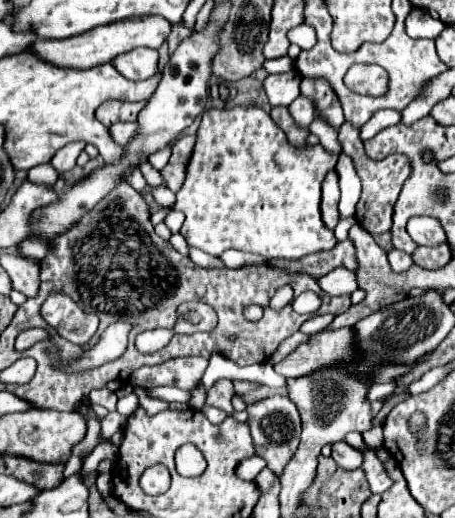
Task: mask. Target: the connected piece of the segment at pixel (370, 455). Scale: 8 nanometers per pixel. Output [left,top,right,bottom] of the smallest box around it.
[362,448,392,494]

